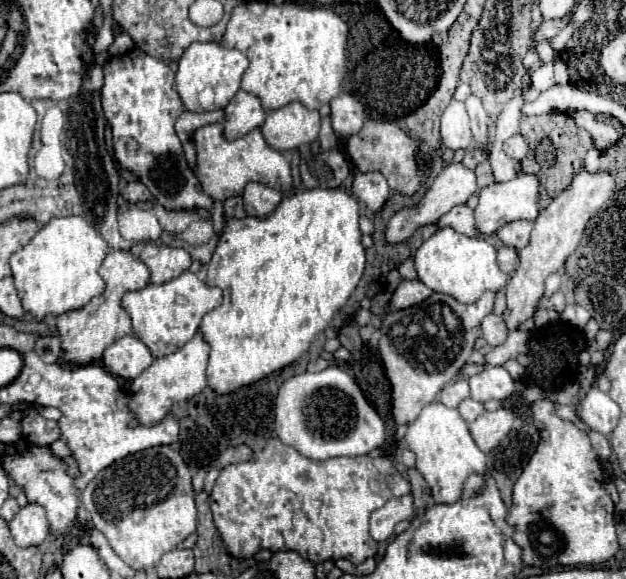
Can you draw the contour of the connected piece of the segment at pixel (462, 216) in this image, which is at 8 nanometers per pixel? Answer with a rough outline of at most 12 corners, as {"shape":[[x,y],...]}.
{"shape":[[462,204],[438,220],[438,228],[454,228],[466,236],[480,236],[474,212]]}

